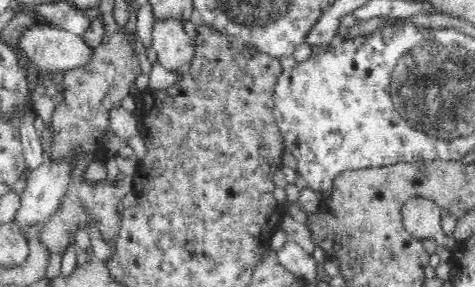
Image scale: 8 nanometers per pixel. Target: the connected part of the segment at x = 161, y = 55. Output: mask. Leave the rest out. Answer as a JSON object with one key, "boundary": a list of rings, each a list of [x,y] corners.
{"boundary":[[[155,18],[152,29],[152,48],[158,62],[171,72],[186,67],[194,55],[194,48],[181,21]]]}

